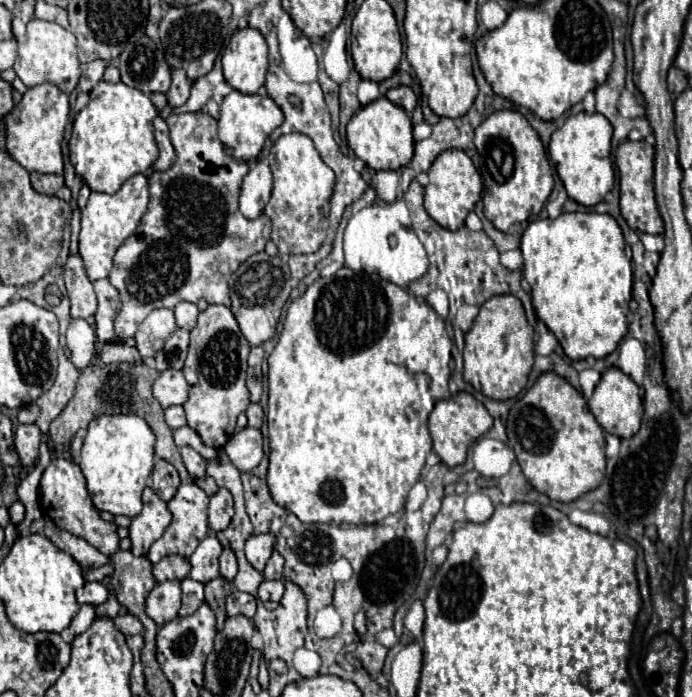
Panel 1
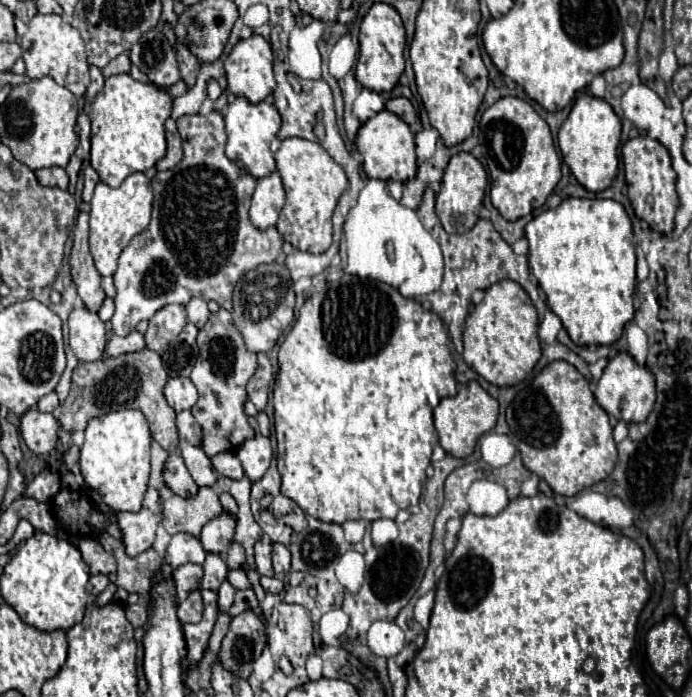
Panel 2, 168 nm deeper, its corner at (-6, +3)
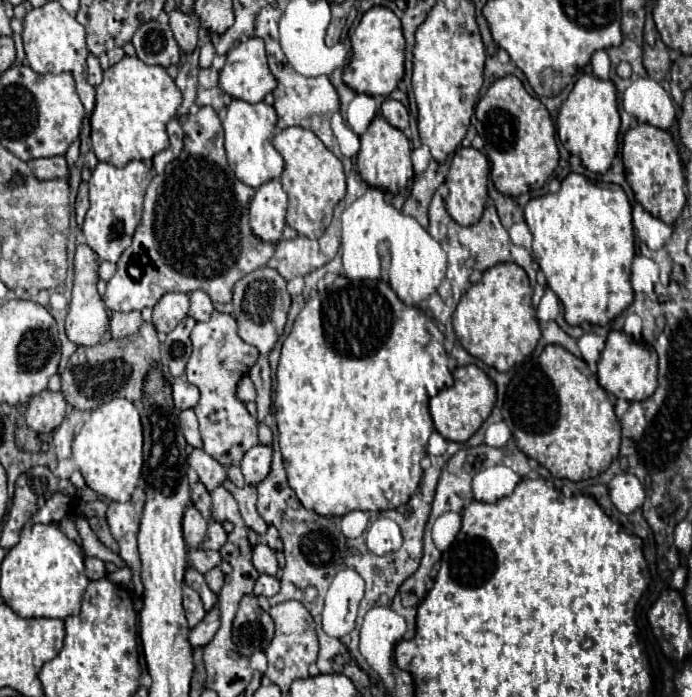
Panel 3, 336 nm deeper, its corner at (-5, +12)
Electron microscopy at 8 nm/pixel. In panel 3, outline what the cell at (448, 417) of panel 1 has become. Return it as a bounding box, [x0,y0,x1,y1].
[430,364,496,442]

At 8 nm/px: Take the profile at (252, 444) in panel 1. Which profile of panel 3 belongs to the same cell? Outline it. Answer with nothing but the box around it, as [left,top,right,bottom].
[240,444,272,486]

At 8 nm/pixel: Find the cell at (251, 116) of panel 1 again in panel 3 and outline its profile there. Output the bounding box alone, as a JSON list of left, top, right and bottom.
[222,100,284,188]

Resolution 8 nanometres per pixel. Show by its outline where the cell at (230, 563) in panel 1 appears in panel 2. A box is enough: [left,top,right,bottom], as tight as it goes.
[219,579,235,611]

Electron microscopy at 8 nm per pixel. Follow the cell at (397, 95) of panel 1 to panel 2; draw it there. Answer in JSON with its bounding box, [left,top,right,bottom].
[385,97,417,123]

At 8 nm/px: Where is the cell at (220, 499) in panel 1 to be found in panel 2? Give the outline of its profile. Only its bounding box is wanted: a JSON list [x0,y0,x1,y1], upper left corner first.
[201,511,237,553]

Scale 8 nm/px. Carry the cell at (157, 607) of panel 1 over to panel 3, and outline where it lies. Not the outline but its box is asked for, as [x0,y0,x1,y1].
[188,550,222,572]

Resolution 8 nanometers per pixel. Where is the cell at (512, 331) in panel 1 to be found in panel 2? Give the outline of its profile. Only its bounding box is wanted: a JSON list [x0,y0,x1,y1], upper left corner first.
[463,281,541,387]

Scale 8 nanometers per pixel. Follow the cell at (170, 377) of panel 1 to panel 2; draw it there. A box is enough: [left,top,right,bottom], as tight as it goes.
[163,377,197,411]

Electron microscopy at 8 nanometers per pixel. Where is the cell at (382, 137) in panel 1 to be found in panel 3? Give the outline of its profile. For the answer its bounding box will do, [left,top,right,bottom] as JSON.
[356,116,414,194]

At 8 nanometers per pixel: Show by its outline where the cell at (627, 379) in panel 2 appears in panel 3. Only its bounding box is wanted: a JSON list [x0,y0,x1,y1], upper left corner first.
[598,330,658,402]

